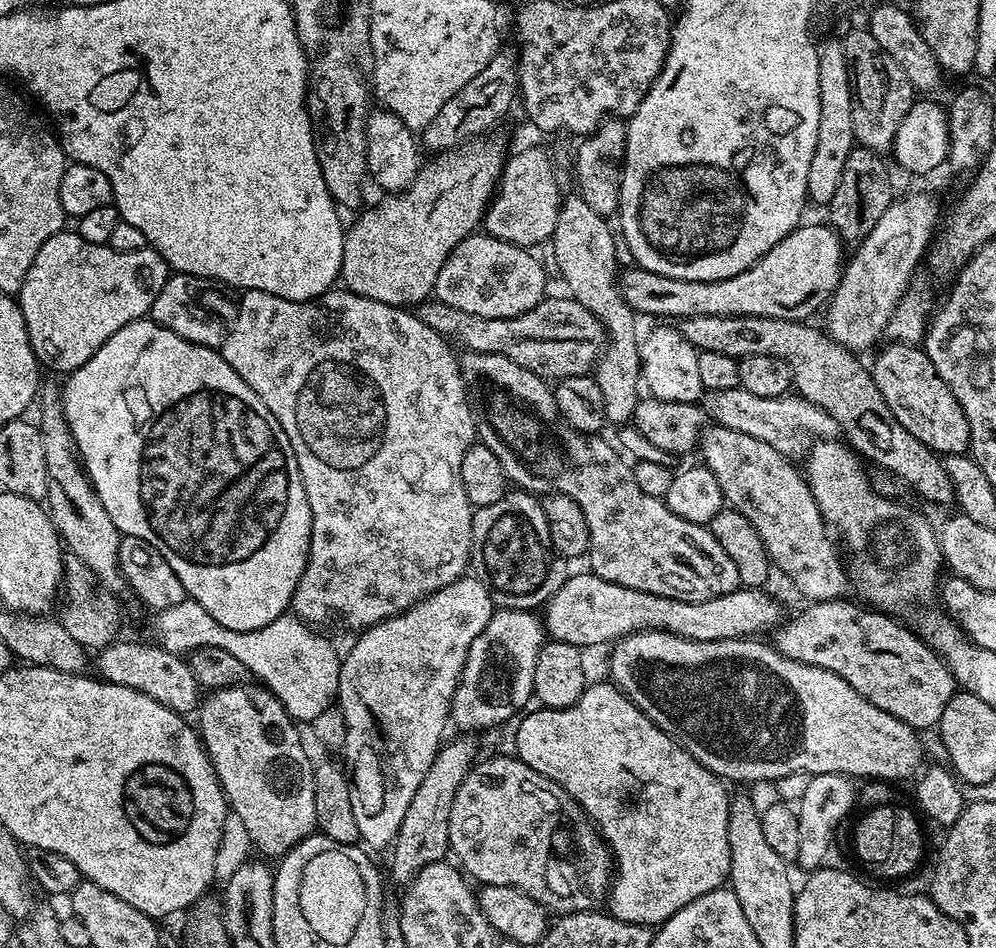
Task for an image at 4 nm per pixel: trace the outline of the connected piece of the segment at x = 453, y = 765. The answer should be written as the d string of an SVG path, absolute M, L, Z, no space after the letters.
M472 734L456 735L458 736L452 741L449 739L441 743L434 762L430 762L430 770L426 770L426 778L422 778L418 790L414 790L414 798L410 798L406 818L402 818L402 826L391 845L392 876L400 886L407 885L409 880L414 879L422 866L430 866L449 855L450 806L454 806L454 794L458 794L458 786L462 786L478 760L477 737Z

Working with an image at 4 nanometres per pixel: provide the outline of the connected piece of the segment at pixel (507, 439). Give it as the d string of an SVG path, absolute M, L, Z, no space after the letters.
M465 351L463 355L459 357L460 373L462 374L468 403L472 405L472 420L476 424L476 435L479 443L485 444L490 450L494 450L498 462L502 462L502 470L517 489L533 494L547 494L550 492L566 494L570 498L574 498L574 502L578 502L578 506L582 506L582 514L586 514L586 526L590 530L590 542L586 553L587 567L595 576L606 578L606 582L614 582L618 586L630 586L643 592L658 594L666 598L678 598L679 600L708 600L712 596L730 594L741 587L734 561L730 559L730 554L726 554L726 550L722 550L722 546L718 546L718 538L714 538L712 531L705 525L686 522L686 518L678 518L678 514L674 514L674 510L665 506L661 497L642 494L642 490L638 490L638 482L634 482L634 474L629 461L623 455L620 455L621 457L616 456L617 449L615 447L612 449L603 440L603 435L579 432L579 430L572 428L568 421L560 415L560 411L556 408L556 393L545 377L518 366L518 362L510 362L510 358L506 358L502 354Z

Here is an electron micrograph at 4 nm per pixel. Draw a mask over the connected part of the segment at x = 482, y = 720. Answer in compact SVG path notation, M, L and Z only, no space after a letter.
M518 608L493 611L484 634L474 638L467 652L466 666L449 712L453 725L464 732L479 732L506 723L515 712L523 713L524 703L534 696L534 666L545 643L544 621L535 611Z

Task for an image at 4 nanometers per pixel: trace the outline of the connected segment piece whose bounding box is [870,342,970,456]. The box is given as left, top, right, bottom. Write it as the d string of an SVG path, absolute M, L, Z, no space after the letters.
M892 342L887 346L889 348L882 349L877 354L876 361L870 364L870 371L882 398L886 398L886 406L890 406L894 418L898 418L898 422L902 422L902 426L906 426L906 430L910 430L910 434L918 438L918 442L922 442L937 454L959 456L967 453L970 442L970 422L966 422L966 414L962 406L958 406L958 398L954 398L950 386L942 382L938 370L934 370L934 362L930 362L923 347L899 342Z

